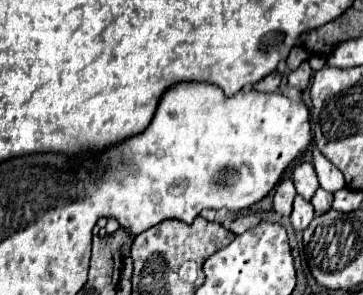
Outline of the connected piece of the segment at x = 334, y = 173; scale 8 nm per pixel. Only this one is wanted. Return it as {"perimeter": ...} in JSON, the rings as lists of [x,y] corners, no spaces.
{"perimeter":[[[316,148],[312,150],[312,156],[314,156],[314,168],[316,168],[316,174],[318,174],[318,182],[324,190],[328,190],[330,194],[342,190],[346,184],[344,184],[344,176],[342,172],[330,164]]]}

